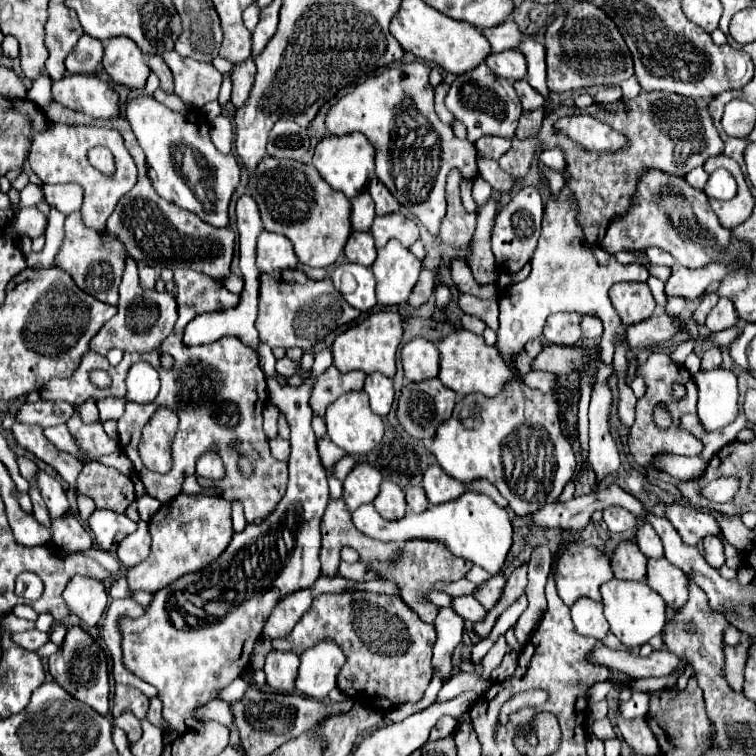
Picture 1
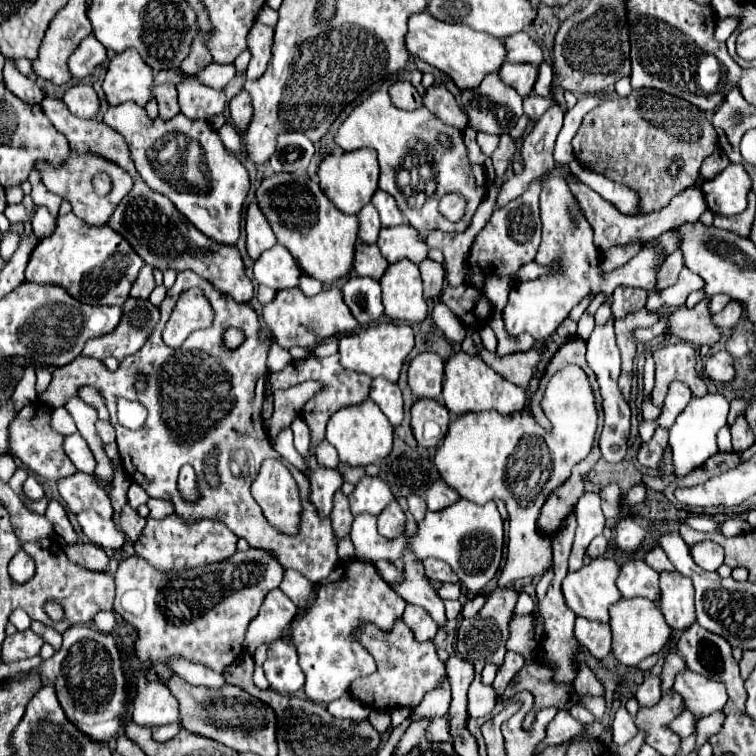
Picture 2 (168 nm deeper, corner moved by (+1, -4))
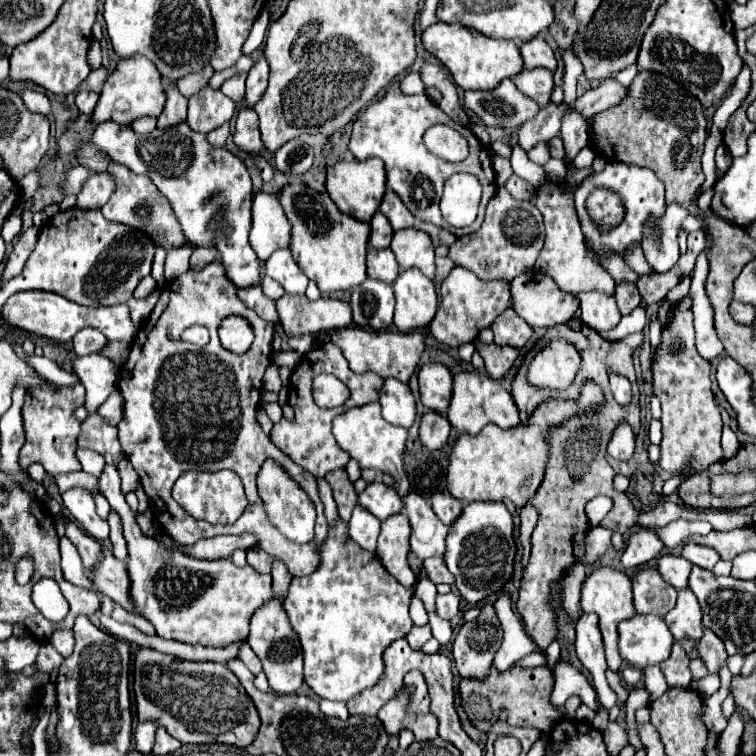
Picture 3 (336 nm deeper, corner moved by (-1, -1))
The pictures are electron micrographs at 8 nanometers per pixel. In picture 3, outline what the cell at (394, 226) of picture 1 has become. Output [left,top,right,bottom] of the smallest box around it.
[390,228,434,278]

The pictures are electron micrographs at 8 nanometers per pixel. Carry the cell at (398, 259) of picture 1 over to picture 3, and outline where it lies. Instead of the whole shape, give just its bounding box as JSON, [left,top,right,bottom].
[392,268,438,332]

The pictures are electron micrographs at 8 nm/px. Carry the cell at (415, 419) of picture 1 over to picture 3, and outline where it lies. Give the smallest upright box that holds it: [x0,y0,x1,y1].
[420,410,450,452]

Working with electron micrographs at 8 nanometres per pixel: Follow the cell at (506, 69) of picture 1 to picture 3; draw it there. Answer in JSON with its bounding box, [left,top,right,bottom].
[512,68,552,106]

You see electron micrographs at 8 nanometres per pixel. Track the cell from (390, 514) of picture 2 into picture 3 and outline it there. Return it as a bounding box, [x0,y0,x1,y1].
[376,514,416,588]

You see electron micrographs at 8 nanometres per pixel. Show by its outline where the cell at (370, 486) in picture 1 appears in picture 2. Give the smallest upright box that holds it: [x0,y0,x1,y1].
[350,477,394,515]

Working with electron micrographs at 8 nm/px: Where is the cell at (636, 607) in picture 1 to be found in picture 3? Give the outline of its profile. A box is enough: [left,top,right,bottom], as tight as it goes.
[618,614,674,668]

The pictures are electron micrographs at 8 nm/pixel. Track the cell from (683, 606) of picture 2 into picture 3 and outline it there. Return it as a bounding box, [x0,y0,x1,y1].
[664,586,702,640]

